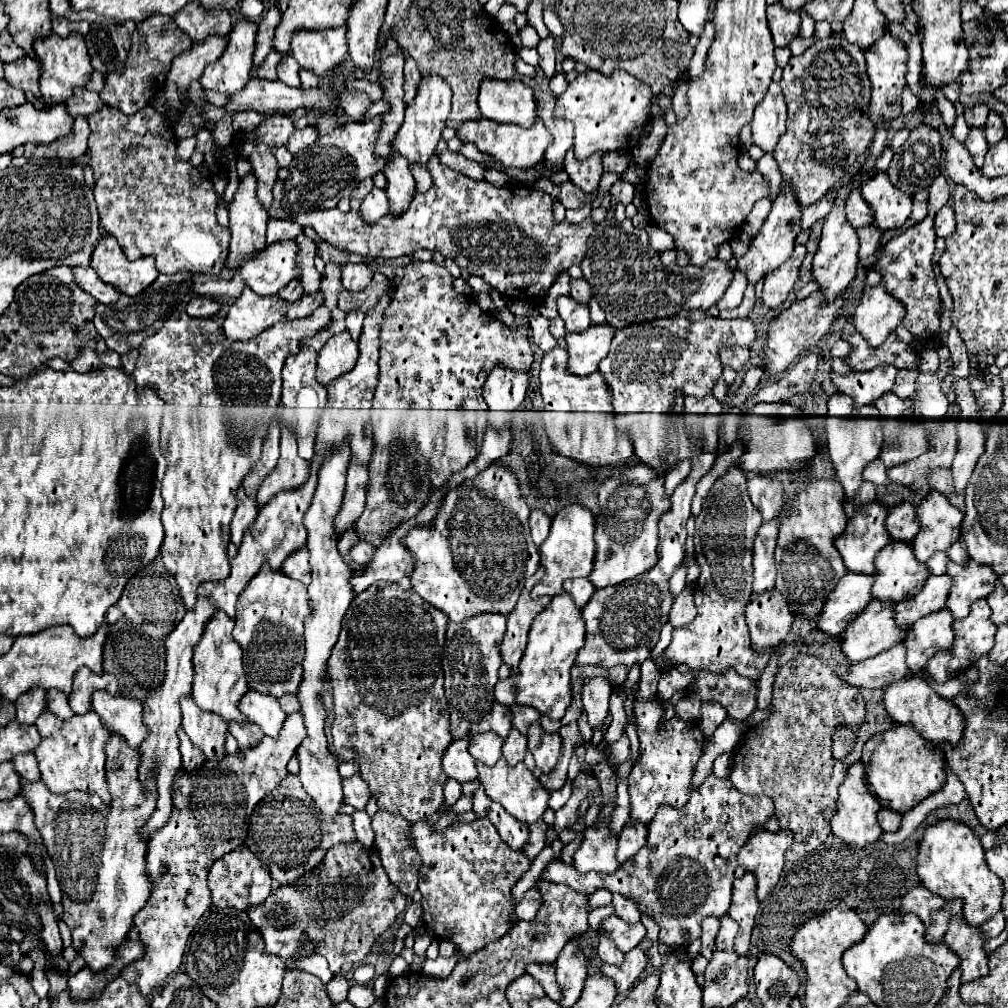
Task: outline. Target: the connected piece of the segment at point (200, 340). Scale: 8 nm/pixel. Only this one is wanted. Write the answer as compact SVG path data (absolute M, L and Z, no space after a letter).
M327 262L325 278L321 280L323 304L307 318L297 318L295 322L279 322L269 330L263 330L257 338L247 342L231 342L223 338L221 316L213 318L189 318L185 312L177 312L165 322L157 334L145 338L139 346L139 360L135 370L129 374L135 376L137 390L153 386L155 392L163 398L163 422L161 422L161 452L167 458L167 472L163 478L163 528L165 538L161 544L161 560L167 572L177 580L181 600L187 610L193 610L197 600L199 582L223 582L229 576L229 522L237 508L237 488L241 486L245 474L261 456L261 444L267 434L267 426L277 412L281 400L281 368L287 356L297 354L301 338L315 336L321 328L331 322L331 310L337 306L341 292L341 270L343 264Z

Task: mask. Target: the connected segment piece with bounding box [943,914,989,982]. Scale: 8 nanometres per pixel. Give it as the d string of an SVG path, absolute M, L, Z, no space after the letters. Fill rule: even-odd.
M957 914L949 920L949 930L943 940L951 950L957 952L963 968L961 982L971 982L975 978L987 976L987 952L985 942L987 938L979 928L973 928L965 922L963 914Z

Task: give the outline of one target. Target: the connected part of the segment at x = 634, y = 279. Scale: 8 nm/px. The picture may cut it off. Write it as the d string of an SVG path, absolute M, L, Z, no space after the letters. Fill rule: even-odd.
M605 218L587 240L587 254L581 262L583 276L591 284L595 298L605 310L607 322L615 328L625 328L639 322L651 322L663 316L675 316L677 310L711 308L723 296L733 280L729 262L711 258L705 266L665 266L657 252L649 248L647 232L637 230L629 218L617 222Z

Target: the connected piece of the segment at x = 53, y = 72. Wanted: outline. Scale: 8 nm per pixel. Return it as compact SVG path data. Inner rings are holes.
M53 34L53 38L45 38L45 40L37 40L35 42L35 54L37 60L41 62L41 98L45 100L45 110L51 108L53 104L65 102L65 98L69 98L69 94L73 94L73 90L77 86L85 86L91 78L93 66L89 62L89 54L87 54L87 46L81 34L69 34L67 38L61 38L57 34Z

